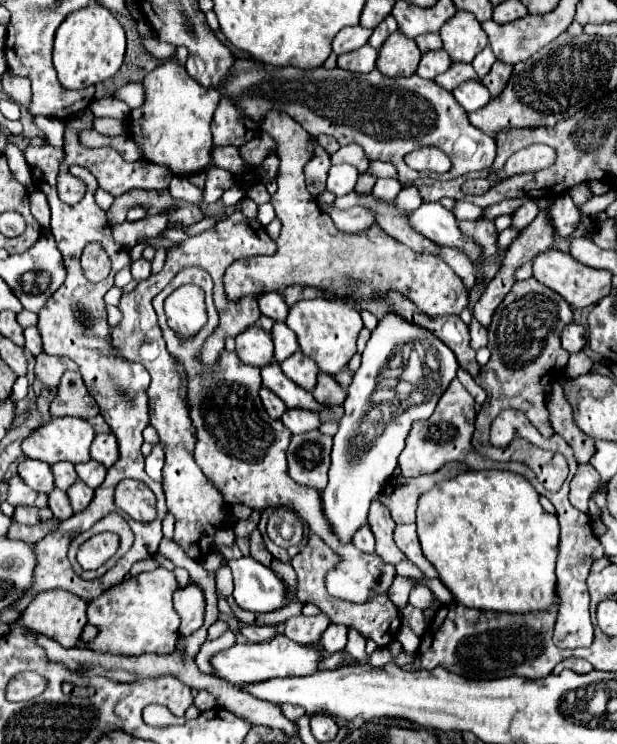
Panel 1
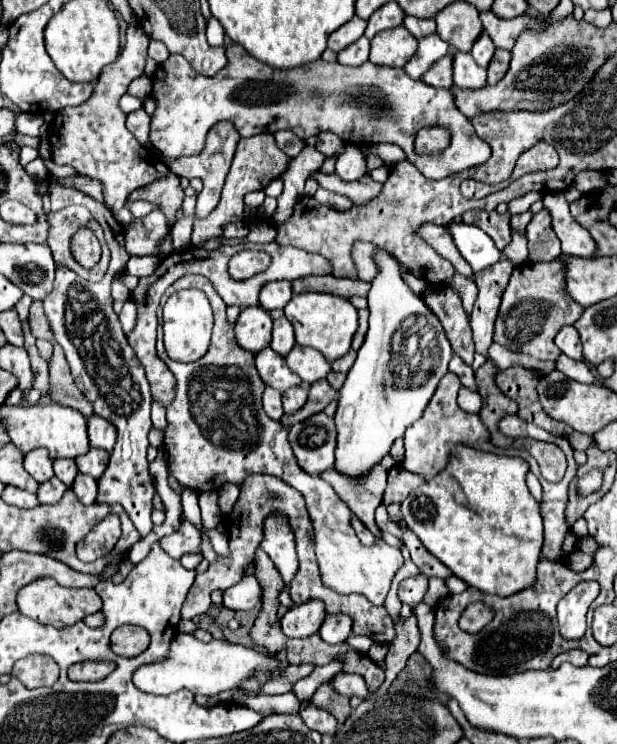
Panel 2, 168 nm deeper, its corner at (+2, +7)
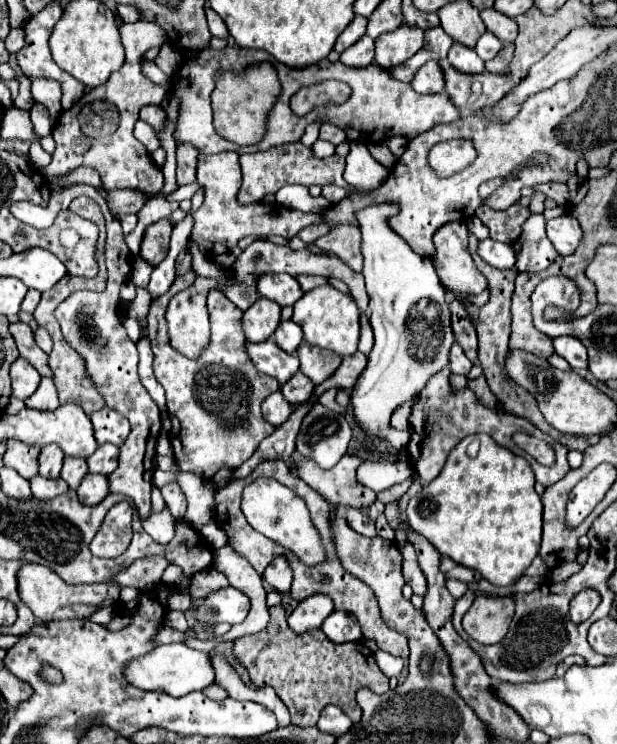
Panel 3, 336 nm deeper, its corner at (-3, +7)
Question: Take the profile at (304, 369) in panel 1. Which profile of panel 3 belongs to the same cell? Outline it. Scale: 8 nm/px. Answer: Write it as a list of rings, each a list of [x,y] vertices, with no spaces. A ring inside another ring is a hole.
[[[300,343],[296,351],[300,359],[300,371],[310,377],[316,385],[320,385],[324,379],[328,379],[338,367],[340,367],[340,355],[332,351],[324,351],[320,347],[312,347],[308,343]]]

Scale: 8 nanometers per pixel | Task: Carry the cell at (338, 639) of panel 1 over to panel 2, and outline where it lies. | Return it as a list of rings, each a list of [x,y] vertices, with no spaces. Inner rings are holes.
[[[327,615],[319,629],[319,635],[327,643],[343,643],[351,635],[351,625],[353,621],[347,615]]]

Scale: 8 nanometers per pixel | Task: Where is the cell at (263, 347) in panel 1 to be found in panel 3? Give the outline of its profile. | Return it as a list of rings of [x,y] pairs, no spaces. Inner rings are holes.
[[[258,297],[252,307],[244,311],[242,329],[250,343],[262,343],[272,337],[280,323],[280,309],[276,303]]]

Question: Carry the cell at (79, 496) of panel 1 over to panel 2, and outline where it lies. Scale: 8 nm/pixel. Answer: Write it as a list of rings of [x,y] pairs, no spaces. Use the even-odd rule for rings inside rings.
[[[79,473],[79,477],[75,479],[75,483],[73,483],[71,489],[75,491],[77,499],[79,499],[83,505],[95,503],[95,497],[97,497],[97,481],[95,481],[91,475]]]

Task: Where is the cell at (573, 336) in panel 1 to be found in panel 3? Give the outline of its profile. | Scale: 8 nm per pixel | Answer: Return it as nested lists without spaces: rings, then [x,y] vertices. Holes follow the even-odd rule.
[[[562,335],[554,339],[554,351],[564,357],[572,369],[586,369],[588,367],[588,355],[584,345],[572,337],[572,335]]]

